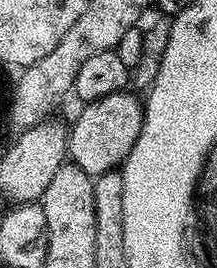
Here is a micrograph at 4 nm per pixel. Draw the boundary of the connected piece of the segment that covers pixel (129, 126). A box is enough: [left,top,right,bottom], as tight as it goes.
[66,92,143,176]

